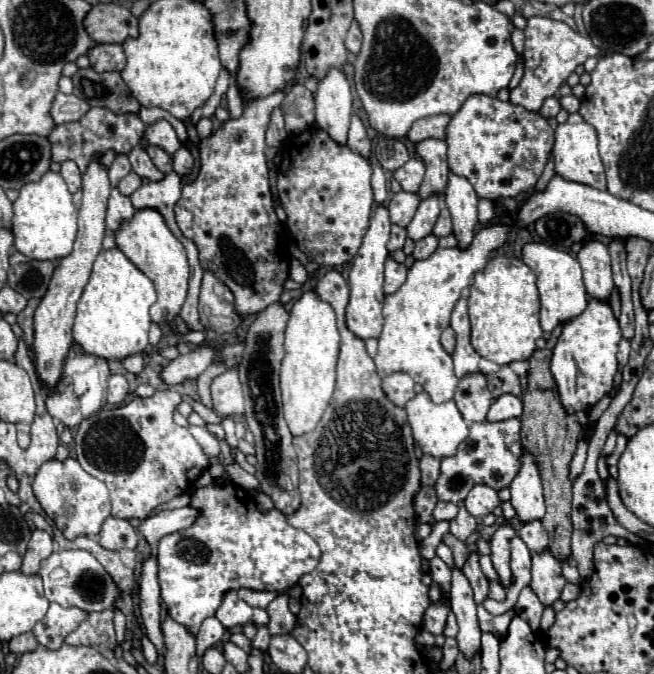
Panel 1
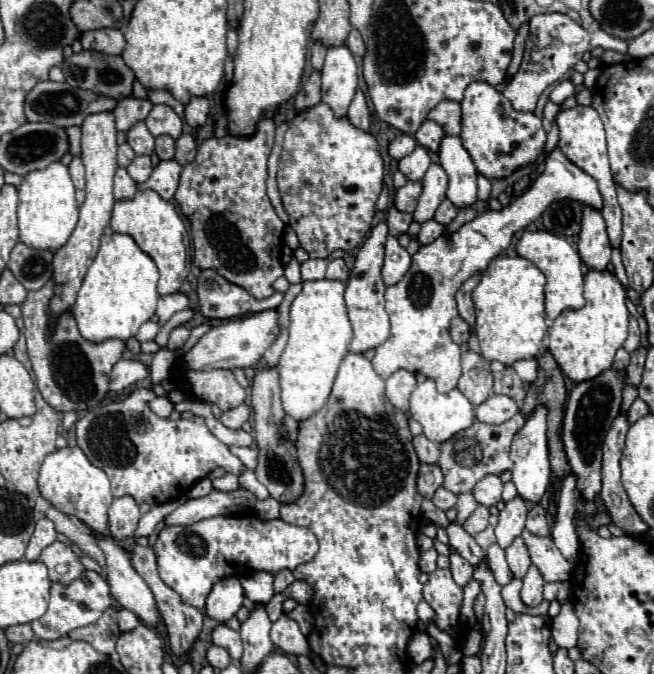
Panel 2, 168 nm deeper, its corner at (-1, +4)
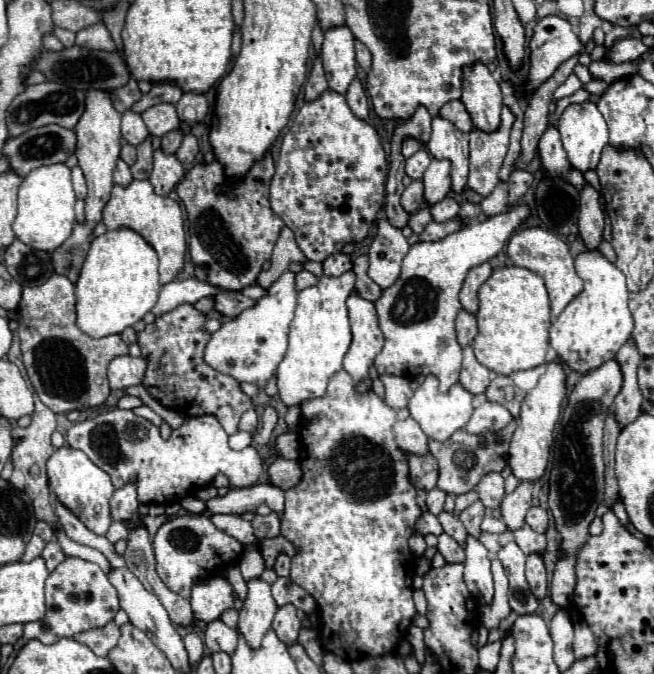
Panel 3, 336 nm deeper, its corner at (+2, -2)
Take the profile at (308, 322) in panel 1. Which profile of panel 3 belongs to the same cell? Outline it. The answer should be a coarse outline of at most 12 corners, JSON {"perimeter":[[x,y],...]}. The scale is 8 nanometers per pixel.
{"perimeter":[[355,274],[299,292],[277,368],[287,408],[325,396],[351,346]]}

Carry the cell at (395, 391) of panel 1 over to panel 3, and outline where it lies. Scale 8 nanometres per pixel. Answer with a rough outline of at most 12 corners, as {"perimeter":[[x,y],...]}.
{"perimeter":[[381,376],[385,402],[393,410],[407,406],[413,390],[403,376]]}

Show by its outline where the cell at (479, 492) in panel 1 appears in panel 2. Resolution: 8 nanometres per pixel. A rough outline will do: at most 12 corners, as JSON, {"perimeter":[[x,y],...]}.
{"perimeter":[[484,476],[472,490],[484,506],[502,500],[500,476]]}

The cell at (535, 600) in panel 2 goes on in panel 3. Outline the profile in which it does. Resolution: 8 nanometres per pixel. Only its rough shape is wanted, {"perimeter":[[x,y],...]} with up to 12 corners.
{"perimeter":[[541,556],[527,558],[525,576],[531,594],[543,600],[547,576]]}

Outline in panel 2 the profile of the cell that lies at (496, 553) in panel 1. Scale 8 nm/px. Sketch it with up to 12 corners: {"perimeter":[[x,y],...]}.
{"perimeter":[[516,496],[504,502],[496,538],[508,548],[522,534],[528,504]]}

